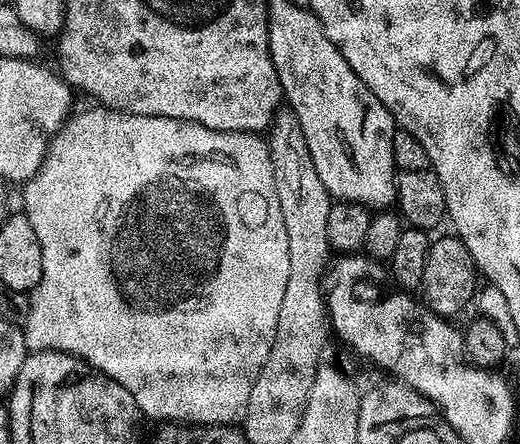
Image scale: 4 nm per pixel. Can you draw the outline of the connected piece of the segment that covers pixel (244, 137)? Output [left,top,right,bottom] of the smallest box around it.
[24,106,288,426]

